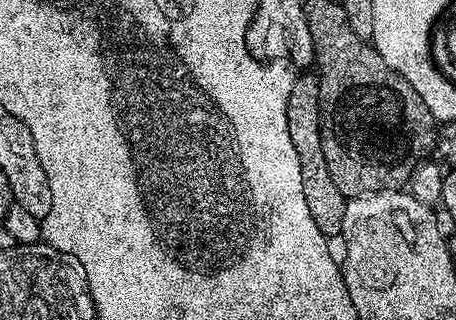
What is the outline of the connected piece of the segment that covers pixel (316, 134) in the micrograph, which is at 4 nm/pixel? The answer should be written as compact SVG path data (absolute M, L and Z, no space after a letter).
M306 71L295 76L294 86L288 95L288 135L292 135L292 147L296 147L296 156L300 158L300 171L304 183L304 199L308 203L308 212L320 227L327 239L334 239L344 227L344 211L348 198L332 183L328 175L328 163L324 160L321 147L321 111L318 109L318 79L313 72Z

